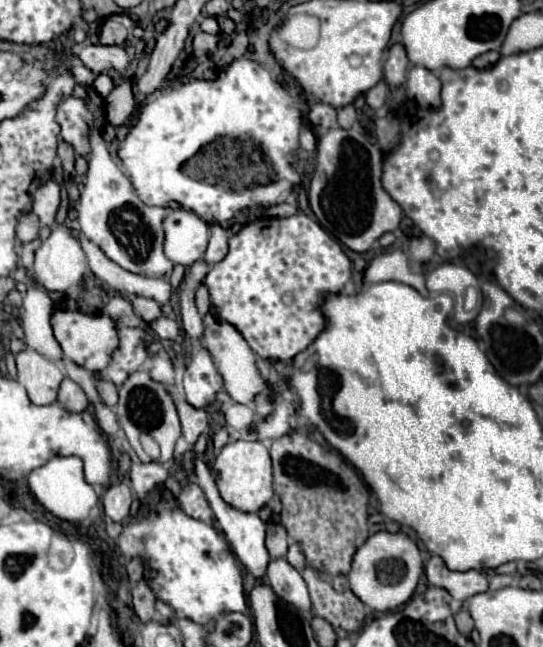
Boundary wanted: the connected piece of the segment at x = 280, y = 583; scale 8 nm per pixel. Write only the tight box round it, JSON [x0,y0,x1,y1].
[267,558,313,612]

